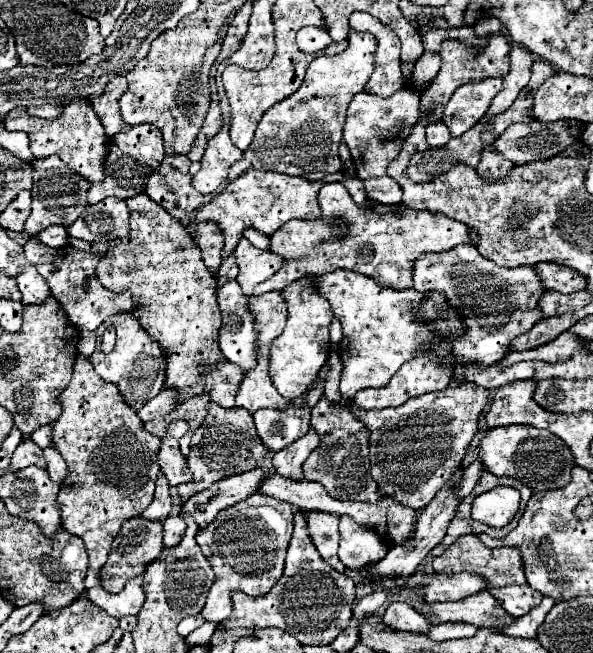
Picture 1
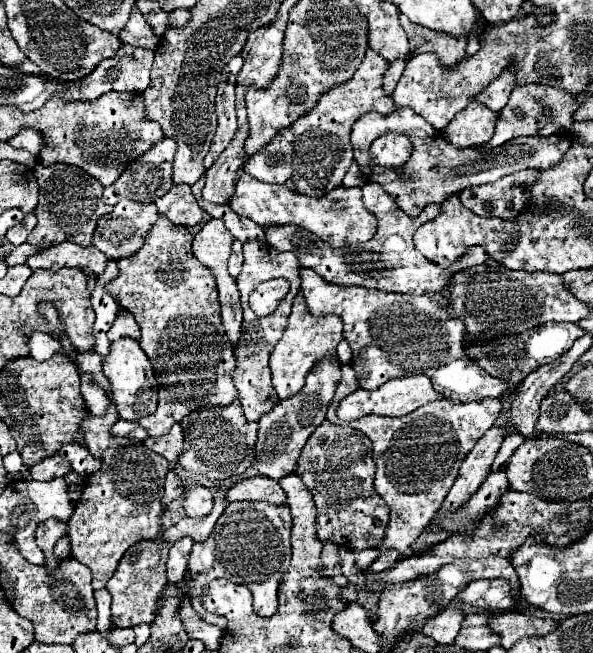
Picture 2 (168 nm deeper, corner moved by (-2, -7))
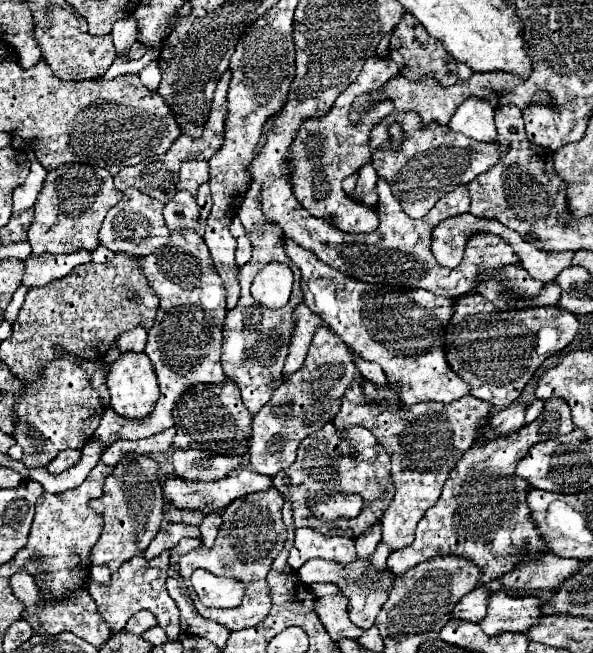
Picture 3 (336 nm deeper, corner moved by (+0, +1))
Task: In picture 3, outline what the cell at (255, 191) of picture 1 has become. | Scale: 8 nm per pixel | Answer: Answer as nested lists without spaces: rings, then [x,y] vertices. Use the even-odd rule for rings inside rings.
[[[366,164],[364,168],[360,168],[358,170],[358,182],[356,182],[356,188],[354,188],[354,192],[352,192],[350,198],[356,204],[364,204],[368,208],[376,206],[376,202],[378,202],[376,180],[378,180],[378,176],[376,176],[372,164]]]

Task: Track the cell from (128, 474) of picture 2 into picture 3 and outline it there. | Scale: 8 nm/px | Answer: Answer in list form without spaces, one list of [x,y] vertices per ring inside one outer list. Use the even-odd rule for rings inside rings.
[[[124,454],[110,476],[104,478],[102,496],[90,500],[90,508],[104,520],[104,530],[90,552],[90,564],[104,564],[110,568],[110,572],[116,572],[126,560],[130,560],[138,552],[144,552],[160,530],[160,524],[164,520],[160,464],[148,454]]]

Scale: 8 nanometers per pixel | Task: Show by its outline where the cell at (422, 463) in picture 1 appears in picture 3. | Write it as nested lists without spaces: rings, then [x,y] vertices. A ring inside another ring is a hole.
[[[350,384],[348,392],[344,392],[342,408],[334,416],[336,428],[344,426],[364,426],[368,428],[376,440],[384,446],[390,454],[392,462],[392,482],[396,488],[394,500],[390,502],[388,510],[382,518],[382,542],[392,548],[400,550],[412,544],[414,528],[418,520],[426,514],[432,504],[440,498],[444,480],[448,480],[448,472],[454,468],[456,460],[474,444],[478,438],[480,426],[486,424],[486,418],[492,412],[492,404],[474,396],[462,396],[456,402],[418,402],[412,406],[400,406],[396,410],[384,406],[368,406],[362,396],[360,384]],[[446,464],[446,466],[444,466]]]

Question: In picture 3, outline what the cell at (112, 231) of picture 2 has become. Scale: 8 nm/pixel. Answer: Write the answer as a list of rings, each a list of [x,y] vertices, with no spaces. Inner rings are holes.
[[[128,188],[122,194],[122,200],[108,210],[104,224],[98,232],[98,240],[102,246],[106,246],[112,252],[124,252],[128,256],[146,256],[158,250],[160,246],[168,244],[170,230],[164,224],[162,218],[162,202],[138,192],[136,188]]]

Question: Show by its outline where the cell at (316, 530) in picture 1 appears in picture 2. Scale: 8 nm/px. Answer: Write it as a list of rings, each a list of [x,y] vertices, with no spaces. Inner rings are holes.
[[[324,544],[322,564],[320,564],[322,572],[320,572],[320,574],[332,578],[338,586],[342,586],[342,584],[346,582],[346,578],[342,576],[340,568],[338,568],[338,550],[336,550],[336,548],[338,548],[338,546],[334,546],[334,544]]]

